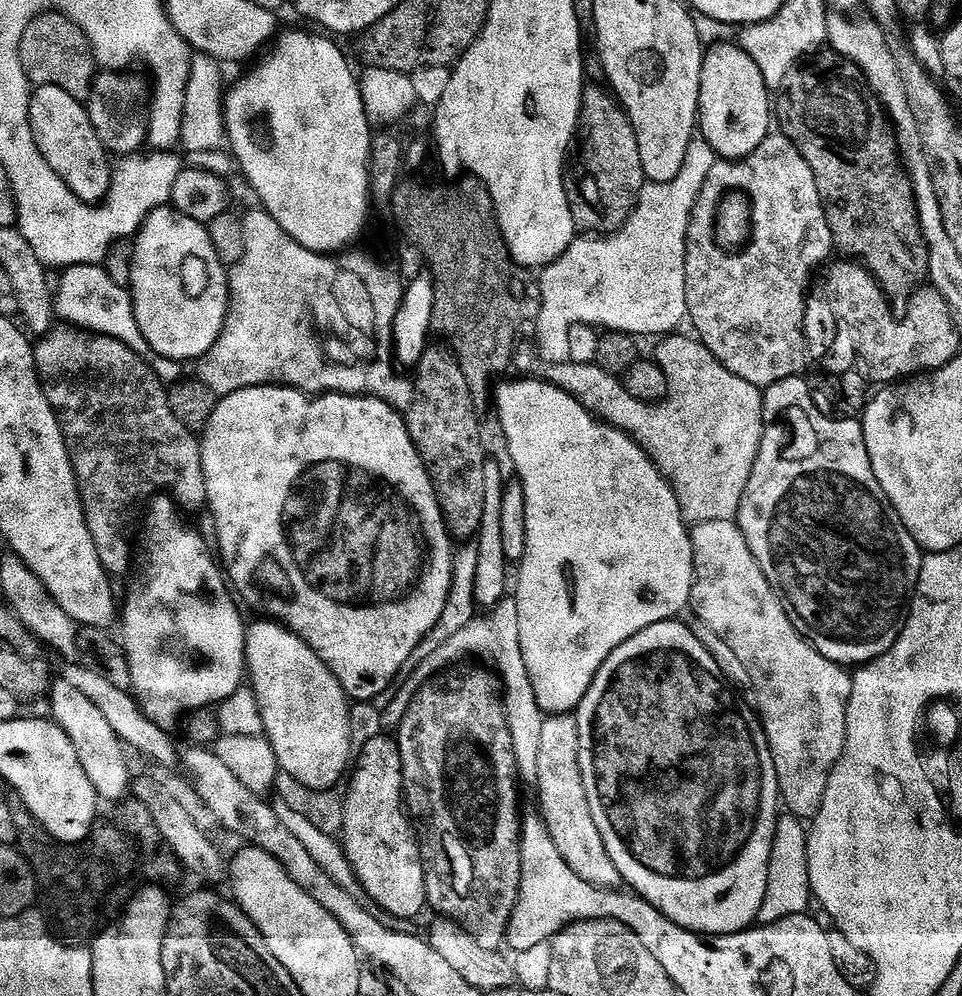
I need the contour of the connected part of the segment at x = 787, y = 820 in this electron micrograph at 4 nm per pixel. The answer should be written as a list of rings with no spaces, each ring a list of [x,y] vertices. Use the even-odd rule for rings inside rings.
[[[784,814],[777,819],[776,833],[770,854],[766,898],[762,898],[762,910],[758,910],[757,921],[761,925],[777,924],[791,916],[803,916],[813,903],[808,869],[808,828],[799,816]]]

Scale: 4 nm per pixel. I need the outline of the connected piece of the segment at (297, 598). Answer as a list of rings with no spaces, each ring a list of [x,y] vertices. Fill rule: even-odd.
[[[264,384],[261,388],[243,388],[223,397],[204,425],[199,441],[202,474],[208,495],[206,508],[207,511],[212,511],[216,544],[220,547],[219,559],[226,569],[227,579],[235,595],[241,601],[244,599],[254,611],[261,612],[264,615],[261,617],[284,625],[292,635],[304,639],[318,654],[318,658],[322,658],[334,678],[338,678],[349,701],[368,702],[364,700],[372,700],[375,696],[382,695],[388,687],[389,691],[400,675],[400,667],[406,662],[406,658],[410,657],[410,652],[439,622],[450,588],[451,562],[454,555],[454,544],[440,512],[436,491],[410,438],[405,417],[392,405],[374,400],[370,396],[316,394],[309,398],[296,388]],[[296,464],[304,464],[304,468],[308,468],[308,464],[324,468],[320,484],[316,484],[312,476],[300,476],[300,472],[292,472]],[[332,468],[340,468],[340,476],[332,476]]]

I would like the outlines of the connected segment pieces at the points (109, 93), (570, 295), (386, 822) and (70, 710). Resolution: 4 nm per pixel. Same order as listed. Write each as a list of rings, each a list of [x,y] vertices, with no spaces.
[[[108,70],[100,75],[97,75],[95,79],[93,79],[90,91],[86,96],[88,118],[92,123],[93,130],[96,132],[98,142],[104,147],[105,153],[111,154],[116,158],[139,153],[141,149],[145,147],[148,139],[150,103],[149,81],[145,79],[145,77],[144,81],[140,76],[124,76],[128,74],[121,74],[116,70]]]
[[[702,138],[693,139],[692,144],[686,150],[686,162],[682,162],[682,170],[678,174],[678,178],[674,178],[673,180],[671,180],[670,182],[666,182],[665,184],[654,184],[651,182],[645,183],[644,188],[640,192],[640,196],[636,200],[636,206],[635,206],[635,208],[632,209],[632,215],[629,216],[628,221],[626,221],[626,223],[624,223],[624,225],[618,231],[611,233],[611,234],[601,235],[599,238],[577,238],[577,239],[573,240],[571,246],[569,246],[569,248],[567,248],[567,250],[564,251],[562,253],[562,255],[559,256],[555,262],[548,265],[547,268],[543,269],[543,271],[541,271],[539,273],[538,283],[540,285],[540,297],[539,297],[540,315],[536,317],[536,319],[534,321],[534,327],[536,327],[536,344],[538,347],[540,347],[540,356],[542,359],[544,359],[543,363],[545,365],[569,363],[568,352],[567,352],[567,332],[570,328],[574,327],[576,324],[588,324],[588,325],[593,325],[593,326],[600,326],[600,323],[602,323],[603,320],[607,318],[607,316],[608,316],[608,296],[604,292],[599,292],[599,290],[596,288],[612,288],[612,324],[610,324],[611,331],[623,332],[625,336],[630,336],[633,338],[641,338],[640,336],[656,336],[655,338],[663,338],[669,334],[675,333],[677,331],[677,329],[679,329],[676,327],[678,327],[680,323],[682,323],[682,322],[685,323],[686,317],[688,315],[688,307],[686,306],[686,262],[684,260],[685,260],[685,258],[688,257],[688,245],[687,245],[687,243],[688,243],[688,230],[689,230],[689,227],[692,223],[692,219],[694,217],[693,208],[696,205],[696,199],[700,195],[700,191],[702,190],[702,186],[706,182],[706,178],[710,174],[710,170],[717,163],[718,163],[718,157],[716,155],[716,151],[714,151],[713,148],[711,148],[711,146],[709,146],[708,143],[705,142]]]
[[[379,735],[370,737],[361,748],[359,745],[358,755],[355,757],[350,779],[347,781],[348,792],[346,791],[344,796],[342,843],[356,879],[364,889],[365,897],[369,901],[373,900],[381,908],[379,909],[381,913],[389,912],[396,920],[412,922],[415,921],[414,918],[420,911],[425,911],[428,898],[420,861],[420,844],[416,841],[413,825],[406,815],[400,747],[391,735]]]
[[[60,678],[60,681],[53,683],[50,688],[52,696],[51,719],[60,725],[60,729],[74,742],[74,750],[78,752],[78,762],[82,762],[82,770],[86,770],[86,778],[94,786],[97,797],[101,801],[112,800],[119,802],[129,795],[130,775],[128,776],[128,760],[124,757],[125,745],[110,730],[110,722],[102,718],[98,706],[86,698],[74,686],[68,684],[67,679]]]

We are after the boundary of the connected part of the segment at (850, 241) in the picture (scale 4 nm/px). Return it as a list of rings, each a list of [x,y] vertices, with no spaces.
[[[831,50],[817,51],[814,58],[793,68],[792,72],[786,74],[786,78],[780,83],[779,89],[774,96],[774,120],[778,128],[780,124],[779,131],[782,135],[790,138],[790,142],[794,142],[794,146],[800,151],[802,158],[806,158],[810,170],[814,170],[814,182],[818,186],[818,194],[824,207],[826,222],[830,226],[833,245],[839,251],[841,248],[848,255],[845,257],[863,264],[867,268],[868,273],[880,283],[880,288],[893,305],[899,306],[899,304],[904,303],[904,305],[907,305],[913,299],[918,286],[923,285],[928,280],[928,247],[924,241],[922,226],[920,225],[920,215],[916,209],[916,189],[912,186],[912,177],[909,169],[906,167],[906,164],[903,164],[905,161],[902,159],[900,142],[896,139],[896,130],[892,126],[892,121],[882,111],[879,103],[873,102],[870,99],[869,93],[866,91],[864,75],[861,74],[859,66],[857,64],[849,64],[837,52]]]

